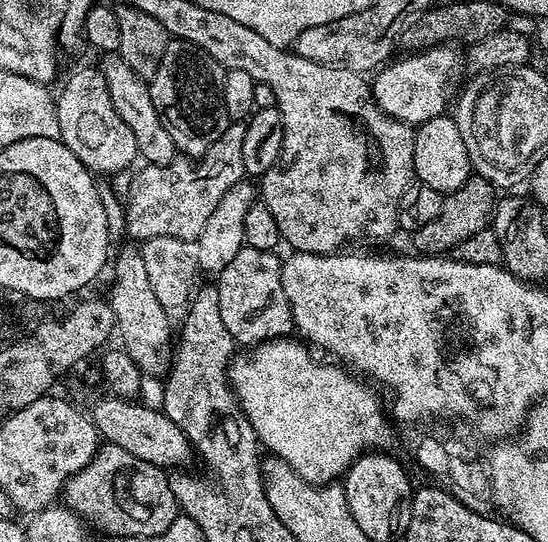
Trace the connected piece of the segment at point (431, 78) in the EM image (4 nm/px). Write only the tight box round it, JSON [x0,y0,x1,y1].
[371,44,459,124]

